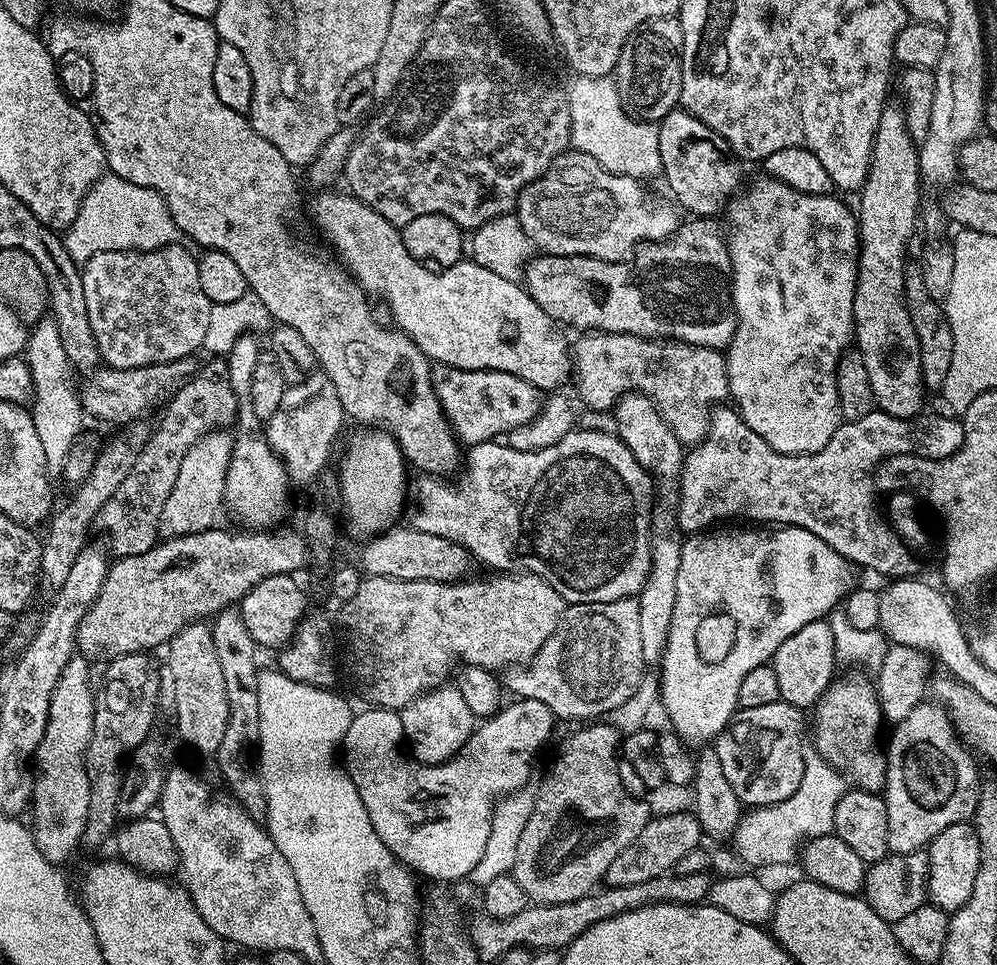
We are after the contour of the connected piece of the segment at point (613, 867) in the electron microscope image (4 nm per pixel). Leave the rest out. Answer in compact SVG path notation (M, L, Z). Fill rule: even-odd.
M672 812L669 816L653 815L648 821L646 830L610 862L610 870L606 870L603 883L610 888L621 888L622 886L634 886L642 882L650 882L650 878L667 876L673 871L678 858L690 854L690 850L701 847L702 833L700 823L695 815L688 812Z

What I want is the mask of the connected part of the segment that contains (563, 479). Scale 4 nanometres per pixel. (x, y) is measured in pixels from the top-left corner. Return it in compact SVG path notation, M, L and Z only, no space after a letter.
M574 430L562 438L562 442L554 442L554 446L546 446L542 450L514 450L504 442L489 442L473 444L467 449L462 460L462 467L455 477L456 484L448 488L449 481L435 478L428 474L416 484L416 497L411 497L412 508L411 527L426 534L438 534L442 538L450 538L462 545L467 552L471 552L477 561L480 560L488 568L497 568L500 574L508 574L521 564L523 571L529 576L537 576L544 580L564 599L565 605L593 604L594 602L614 602L639 597L642 586L652 569L652 484L654 477L651 472L640 467L634 454L620 441L620 437L611 432L595 432Z

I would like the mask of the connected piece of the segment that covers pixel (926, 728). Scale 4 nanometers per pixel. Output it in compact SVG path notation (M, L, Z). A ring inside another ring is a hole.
M931 703L914 706L886 740L888 769L882 795L888 819L888 850L898 856L927 849L946 826L971 821L976 814L977 761L957 736L944 705Z

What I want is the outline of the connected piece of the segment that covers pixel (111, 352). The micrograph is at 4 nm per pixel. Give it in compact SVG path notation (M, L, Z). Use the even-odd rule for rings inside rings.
M177 242L167 244L164 248L158 248L155 252L135 252L134 250L114 250L113 252L99 252L94 254L82 265L82 290L86 298L86 314L90 318L90 330L94 332L96 339L96 349L100 351L100 359L110 368L145 368L151 364L169 364L175 360L187 360L193 354L200 352L204 346L204 339L210 326L210 318L214 311L214 305L206 298L202 285L198 282L197 257L191 256L182 246L183 243Z

